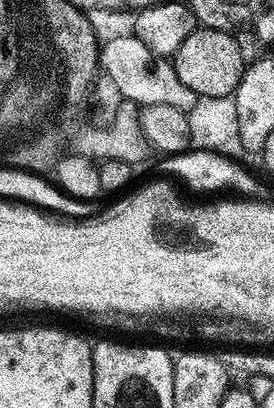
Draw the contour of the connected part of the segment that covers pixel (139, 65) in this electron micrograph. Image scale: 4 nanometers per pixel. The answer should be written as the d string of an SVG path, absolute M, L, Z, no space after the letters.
M134 35L128 37L112 37L103 42L100 51L100 69L112 80L112 85L125 101L133 101L138 107L150 104L165 104L183 111L192 109L197 101L197 95L178 79L178 71L171 60L158 57Z

